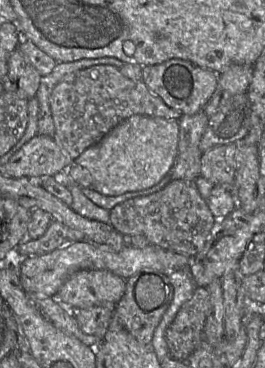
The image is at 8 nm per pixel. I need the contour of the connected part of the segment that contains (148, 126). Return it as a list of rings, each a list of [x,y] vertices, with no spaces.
[[[132,115],[121,121],[99,143],[87,148],[74,163],[87,169],[92,177],[92,188],[106,196],[117,196],[126,192],[139,191],[156,185],[169,174],[177,153],[179,123],[165,118]]]

